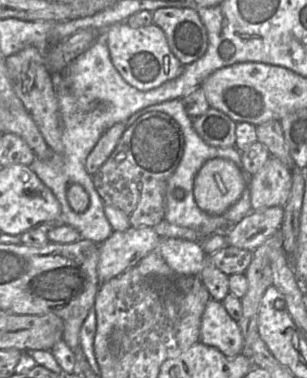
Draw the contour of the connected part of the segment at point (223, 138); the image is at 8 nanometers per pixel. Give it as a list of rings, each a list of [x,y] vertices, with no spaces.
[[[211,107],[202,116],[192,118],[195,132],[206,144],[214,147],[235,145],[236,123],[222,111]]]

